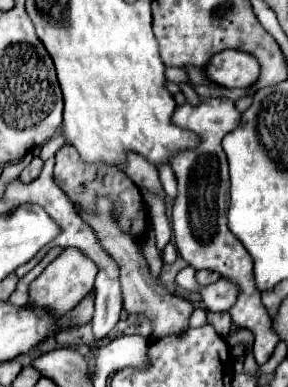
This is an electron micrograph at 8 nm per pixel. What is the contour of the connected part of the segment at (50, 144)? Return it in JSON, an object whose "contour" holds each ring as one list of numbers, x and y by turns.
{"contour":[[61,134,55,138,50,139,46,144,40,149,39,157,46,161,50,157,54,157,56,152,66,143,64,136]]}

